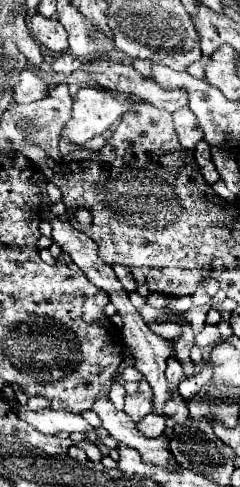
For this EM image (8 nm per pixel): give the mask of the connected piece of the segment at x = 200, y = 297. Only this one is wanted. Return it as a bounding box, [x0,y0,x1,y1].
[193,280,212,306]

